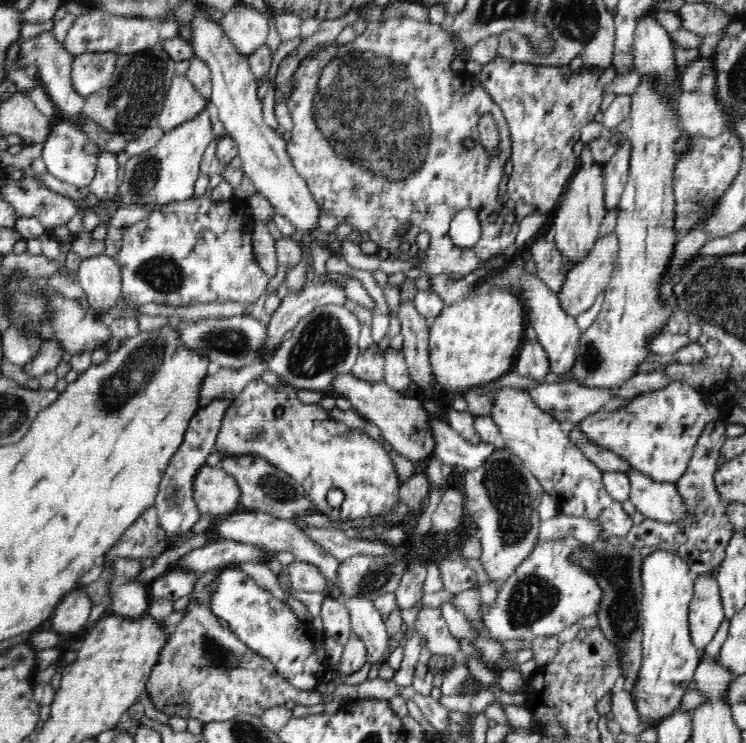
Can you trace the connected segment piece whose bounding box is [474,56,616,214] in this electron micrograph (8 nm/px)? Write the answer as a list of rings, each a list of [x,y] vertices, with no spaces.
[[[497,56],[474,70],[509,126],[513,162],[507,182],[509,198],[533,204],[541,214],[552,212],[570,178],[580,168],[573,146],[580,141],[581,128],[594,121],[600,111],[604,88],[616,74],[614,65],[603,71],[584,66],[574,73],[569,65],[542,66]]]

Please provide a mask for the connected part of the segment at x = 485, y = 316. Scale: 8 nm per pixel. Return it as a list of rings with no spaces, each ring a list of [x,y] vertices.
[[[484,287],[471,296],[454,301],[450,306],[444,306],[441,313],[430,322],[430,368],[434,382],[442,388],[444,394],[464,392],[513,371],[518,350],[525,340],[524,330],[527,327],[526,311],[520,297],[514,295],[510,289],[500,287]]]

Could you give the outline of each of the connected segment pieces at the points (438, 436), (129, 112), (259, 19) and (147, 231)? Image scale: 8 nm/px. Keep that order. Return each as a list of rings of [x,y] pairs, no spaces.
[[[434,415],[429,416],[428,423],[436,442],[433,455],[446,465],[462,466],[466,471],[472,471],[481,468],[491,458],[495,448],[504,448],[500,442],[471,444],[462,439],[446,421]]]
[[[161,44],[119,55],[110,84],[85,98],[83,115],[108,132],[138,137],[145,129],[158,125],[164,100],[173,79],[175,60],[162,49]]]
[[[245,3],[238,4],[230,12],[226,12],[219,24],[230,43],[241,55],[248,56],[267,42],[267,18]]]
[[[206,195],[192,196],[182,202],[162,205],[145,219],[123,229],[122,248],[118,252],[121,294],[128,308],[148,302],[168,306],[207,302],[254,303],[266,290],[269,276],[264,272],[254,254],[252,228],[255,220],[250,214],[247,200],[241,195],[215,201]]]

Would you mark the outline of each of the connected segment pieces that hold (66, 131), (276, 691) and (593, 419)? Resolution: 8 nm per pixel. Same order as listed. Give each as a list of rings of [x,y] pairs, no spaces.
[[[70,119],[52,126],[46,138],[46,142],[42,144],[42,159],[46,168],[52,176],[74,184],[78,188],[89,186],[95,176],[97,167],[98,149],[95,144],[89,142],[87,134],[72,123]]]
[[[212,572],[201,574],[184,617],[168,631],[168,642],[145,684],[154,708],[168,717],[172,714],[184,721],[196,718],[207,724],[227,722],[240,714],[260,717],[266,709],[284,705],[288,700],[302,706],[324,702],[326,699],[317,691],[292,686],[276,671],[272,661],[250,649],[230,627],[220,625],[218,617],[210,611],[208,592],[217,576]]]
[[[672,380],[668,386],[654,390],[654,392],[646,392],[642,396],[632,398],[626,406],[620,406],[620,409],[609,412],[602,408],[598,412],[589,414],[582,419],[578,425],[579,430],[583,432],[584,437],[590,442],[614,452],[617,456],[624,458],[632,464],[636,471],[644,473],[644,475],[656,480],[660,483],[678,483],[688,469],[690,459],[692,459],[698,438],[702,436],[704,427],[714,419],[725,420],[729,410],[720,410],[717,404],[712,404],[707,396],[711,389],[719,388],[720,382],[713,384],[709,388],[693,388],[684,383],[684,381]]]

